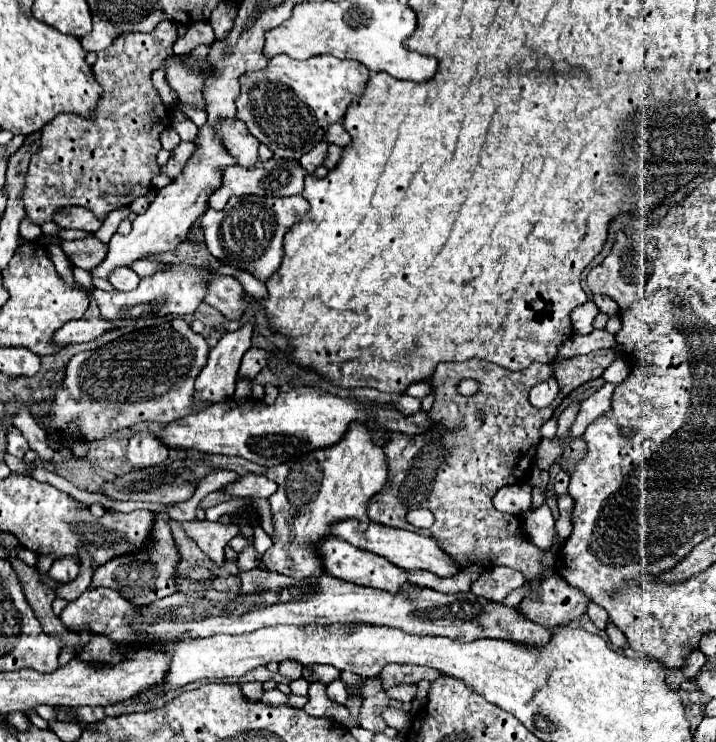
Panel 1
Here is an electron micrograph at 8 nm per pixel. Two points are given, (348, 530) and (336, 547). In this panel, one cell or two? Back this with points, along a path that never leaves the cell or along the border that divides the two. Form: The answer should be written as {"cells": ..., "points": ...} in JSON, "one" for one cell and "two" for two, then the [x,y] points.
{"cells":"two","points":[[333,535],[342,538],[342,540],[349,542],[352,546],[356,546],[356,548],[383,556],[392,564],[407,571]]}

